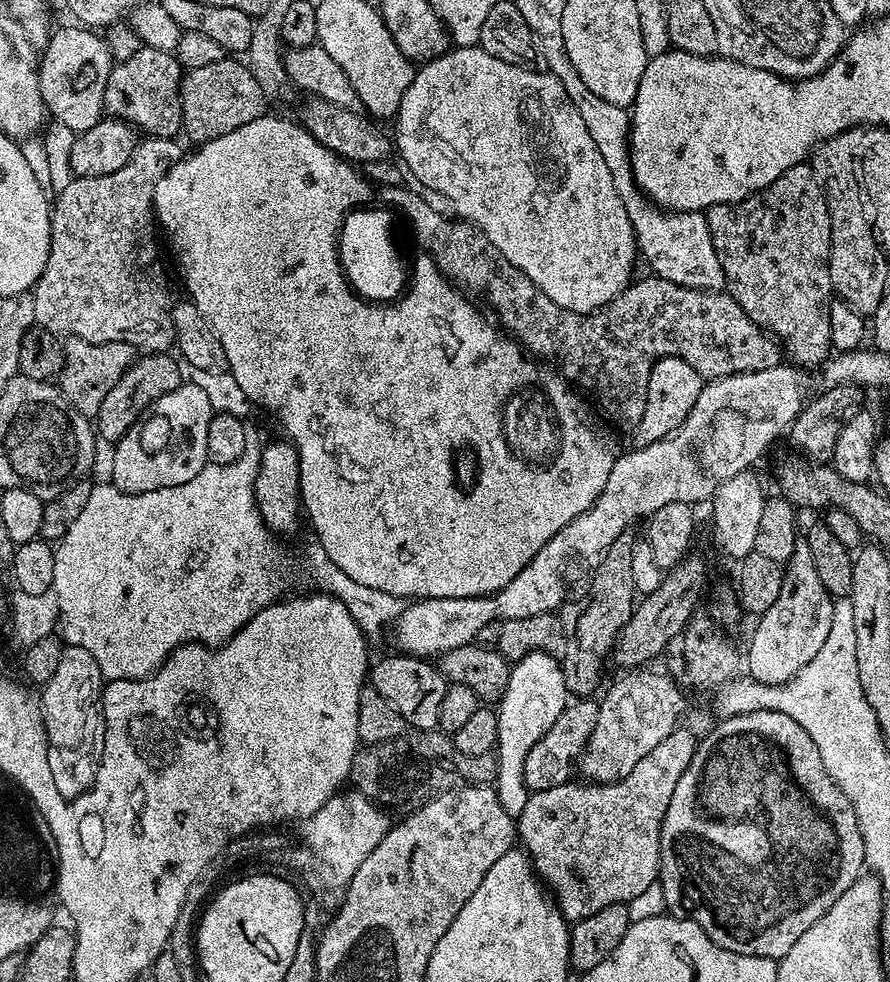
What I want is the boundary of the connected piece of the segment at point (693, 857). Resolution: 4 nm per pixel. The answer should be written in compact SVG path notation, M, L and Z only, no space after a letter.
M747 712L741 716L730 716L719 721L720 725L701 739L694 750L694 758L690 758L690 766L678 778L678 786L674 786L674 794L670 794L670 806L666 806L666 818L662 818L660 831L660 875L658 883L662 890L662 898L666 900L666 909L671 915L685 920L693 920L710 939L722 946L722 950L730 950L734 954L761 956L779 961L850 890L850 886L865 871L864 843L862 830L858 830L858 818L854 814L854 806L842 794L840 787L830 778L826 766L822 766L822 754L818 754L818 746L814 746L810 734L781 712Z

